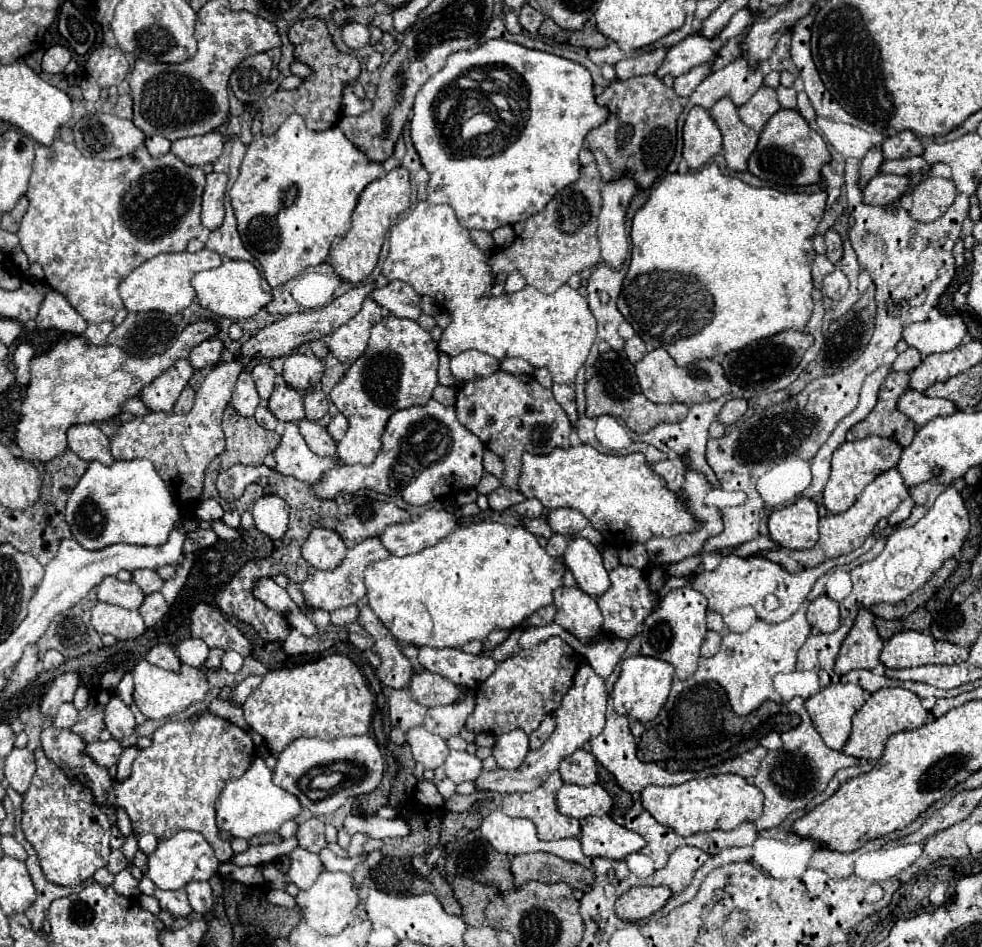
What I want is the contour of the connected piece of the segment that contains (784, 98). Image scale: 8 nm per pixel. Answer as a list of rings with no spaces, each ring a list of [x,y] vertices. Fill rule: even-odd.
[[[779,86],[777,88],[777,98],[781,102],[781,108],[795,108],[795,104],[797,104],[797,92],[793,88]]]

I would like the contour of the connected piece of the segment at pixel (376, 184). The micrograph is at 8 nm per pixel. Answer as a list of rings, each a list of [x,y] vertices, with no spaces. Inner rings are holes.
[[[395,168],[391,172],[387,172],[385,176],[373,180],[359,196],[357,206],[353,210],[353,224],[351,230],[341,236],[335,238],[331,244],[331,252],[329,252],[329,264],[333,266],[333,270],[339,274],[339,278],[343,282],[351,282],[351,284],[359,284],[361,280],[365,280],[371,270],[377,264],[385,234],[391,226],[391,222],[409,210],[409,196],[411,196],[411,186],[409,186],[409,172],[405,168]]]

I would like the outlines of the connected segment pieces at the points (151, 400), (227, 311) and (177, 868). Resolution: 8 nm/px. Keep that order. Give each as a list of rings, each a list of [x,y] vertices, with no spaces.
[[[177,360],[169,370],[165,370],[147,390],[143,390],[141,400],[151,408],[153,412],[171,412],[181,390],[189,384],[189,378],[193,376],[193,366],[189,360]]]
[[[223,260],[223,266],[213,270],[197,272],[191,280],[197,300],[203,308],[211,310],[213,314],[229,320],[241,320],[255,316],[263,306],[267,306],[273,296],[261,288],[261,276],[257,268],[251,262],[239,262],[239,260]]]
[[[177,832],[175,836],[171,836],[169,840],[159,842],[157,850],[149,856],[149,870],[147,876],[155,882],[157,888],[161,890],[179,890],[185,888],[189,882],[195,880],[209,880],[211,876],[219,874],[219,860],[213,852],[213,848],[209,846],[209,842],[205,840],[203,834],[199,832]]]

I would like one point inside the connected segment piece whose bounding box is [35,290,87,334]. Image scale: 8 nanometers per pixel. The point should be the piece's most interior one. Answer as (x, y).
(56, 312)

